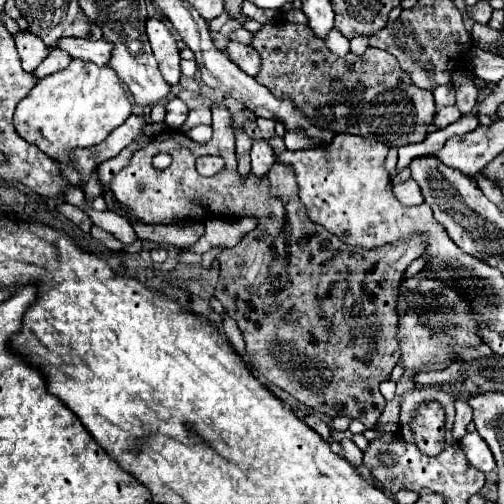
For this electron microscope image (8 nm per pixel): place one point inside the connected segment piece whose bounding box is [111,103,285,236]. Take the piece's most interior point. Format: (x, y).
(180, 191)

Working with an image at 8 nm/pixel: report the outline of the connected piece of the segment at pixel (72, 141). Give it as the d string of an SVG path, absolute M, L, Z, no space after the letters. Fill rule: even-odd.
M71 60L71 64L33 86L33 90L19 102L13 124L17 134L35 144L57 162L73 166L69 152L75 148L91 148L103 142L117 126L131 116L131 102L115 74L107 66Z

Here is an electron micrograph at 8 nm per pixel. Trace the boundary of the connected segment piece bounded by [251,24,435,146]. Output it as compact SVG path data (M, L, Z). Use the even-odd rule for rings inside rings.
M265 24L251 46L261 56L261 72L255 80L267 86L273 96L291 98L315 126L335 134L347 132L379 140L387 146L425 140L427 126L435 116L433 92L415 88L389 52L367 48L361 58L351 52L341 58L303 24Z

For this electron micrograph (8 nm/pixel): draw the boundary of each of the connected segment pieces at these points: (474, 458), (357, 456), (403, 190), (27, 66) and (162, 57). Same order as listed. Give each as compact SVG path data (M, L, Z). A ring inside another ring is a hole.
M467 432L459 444L463 444L463 452L471 466L479 468L481 472L491 472L495 468L495 458L493 458L489 446L485 444L485 440L477 432L473 432L473 434Z
M343 438L343 440L339 442L339 446L341 446L341 452L343 452L343 458L345 458L351 466L359 466L359 464L361 464L363 452L353 444L353 440Z
M409 178L409 180L403 182L403 184L393 186L393 192L395 192L395 196L401 200L401 204L407 204L407 206L423 204L421 188L419 188L419 184L417 184L413 178Z
M21 30L13 34L13 40L15 40L25 72L33 72L47 58L47 46L37 36L33 36L29 30L27 32Z
M147 18L147 36L153 48L153 54L159 62L159 70L165 78L167 84L175 86L179 84L181 78L181 68L179 68L179 48L173 38L173 34L167 30L167 26L157 20L157 18Z

